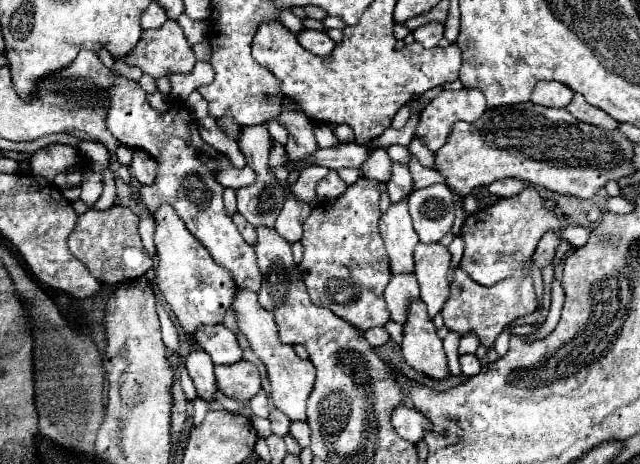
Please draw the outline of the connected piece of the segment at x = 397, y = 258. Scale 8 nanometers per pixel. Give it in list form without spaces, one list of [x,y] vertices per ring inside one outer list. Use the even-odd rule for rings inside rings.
[[[408,201],[390,205],[390,209],[380,217],[380,233],[390,259],[392,275],[412,273],[414,257],[412,251],[418,245],[418,235],[412,227],[412,217],[408,213]]]

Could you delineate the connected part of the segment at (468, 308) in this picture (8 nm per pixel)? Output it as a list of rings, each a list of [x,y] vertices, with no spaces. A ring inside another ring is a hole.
[[[548,231],[536,251],[534,251],[534,257],[528,261],[528,265],[524,267],[524,271],[520,273],[514,273],[512,277],[492,285],[492,287],[484,287],[484,285],[478,285],[476,281],[472,281],[460,267],[456,269],[456,275],[454,275],[454,283],[450,287],[450,299],[446,301],[444,309],[442,309],[442,317],[444,317],[444,325],[458,333],[460,337],[464,337],[466,333],[476,333],[476,337],[480,339],[480,345],[484,345],[488,351],[494,349],[494,341],[496,337],[502,333],[502,329],[514,321],[516,317],[524,317],[528,313],[534,313],[536,307],[538,307],[538,299],[536,299],[536,291],[534,291],[534,281],[532,281],[532,267],[540,267],[544,269],[546,265],[552,263],[552,257],[554,257],[554,251],[560,243],[560,237],[554,233],[554,231]]]

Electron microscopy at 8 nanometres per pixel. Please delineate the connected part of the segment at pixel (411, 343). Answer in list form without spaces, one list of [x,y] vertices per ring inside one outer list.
[[[414,301],[410,305],[408,321],[404,323],[402,355],[414,371],[424,373],[426,377],[444,381],[450,375],[442,339],[436,335],[436,327],[428,319],[426,305],[422,301]]]

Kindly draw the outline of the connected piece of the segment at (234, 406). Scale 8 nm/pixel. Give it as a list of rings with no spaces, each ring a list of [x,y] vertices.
[[[216,393],[216,401],[218,401],[218,403],[222,403],[222,405],[228,411],[231,411],[231,412],[233,411],[235,413],[239,413],[239,414],[242,414],[244,416],[253,415],[252,411],[243,409],[240,406],[240,404],[238,404],[237,402],[234,403],[234,401],[230,401],[230,399],[228,399],[228,397],[222,397],[222,395],[220,395],[220,393]]]

